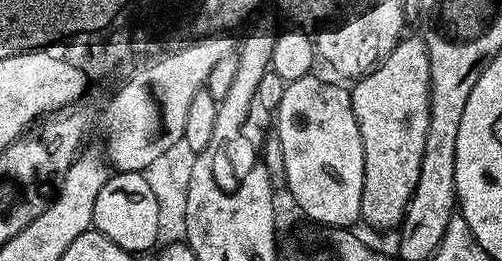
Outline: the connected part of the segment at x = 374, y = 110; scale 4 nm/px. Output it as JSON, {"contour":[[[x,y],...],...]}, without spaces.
{"contour":[[[404,35],[399,45],[369,75],[354,81],[350,94],[365,158],[362,223],[371,228],[398,229],[417,186],[417,178],[421,178],[421,158],[429,134],[431,70],[422,35]]]}

